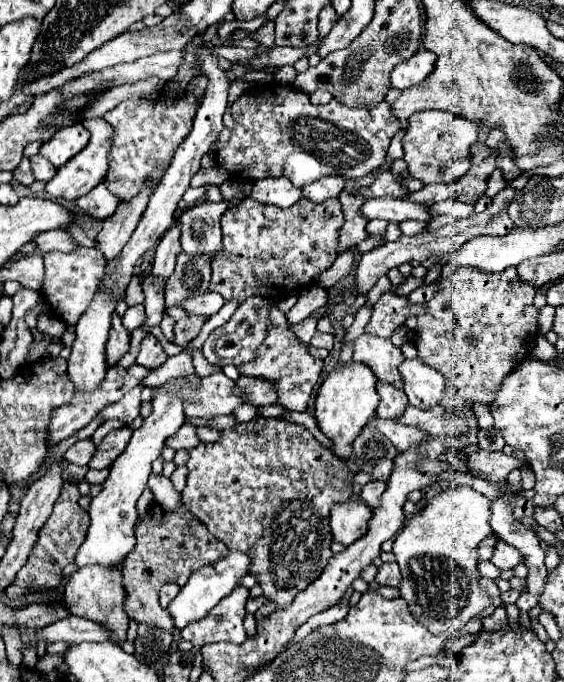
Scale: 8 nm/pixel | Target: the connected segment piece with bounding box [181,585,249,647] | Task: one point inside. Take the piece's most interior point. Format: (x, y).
(225, 621)

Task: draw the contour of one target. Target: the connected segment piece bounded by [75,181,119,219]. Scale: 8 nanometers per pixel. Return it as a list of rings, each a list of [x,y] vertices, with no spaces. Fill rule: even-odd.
[[[101,181],[101,185],[97,185],[93,191],[89,191],[87,195],[79,197],[75,201],[83,211],[91,213],[97,219],[107,219],[109,215],[113,215],[113,211],[119,205],[119,199],[107,189],[107,183]]]

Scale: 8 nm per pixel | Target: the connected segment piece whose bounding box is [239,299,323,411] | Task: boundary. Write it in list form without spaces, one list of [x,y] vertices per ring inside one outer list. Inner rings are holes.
[[[271,301],[269,307],[269,319],[271,319],[271,327],[267,331],[265,341],[261,343],[261,347],[257,349],[257,357],[251,363],[243,363],[239,367],[241,375],[251,375],[251,377],[263,377],[269,379],[273,383],[277,383],[277,391],[279,391],[279,405],[283,405],[289,411],[305,411],[307,403],[311,399],[311,391],[319,379],[319,373],[323,369],[323,359],[313,357],[307,349],[307,343],[303,343],[293,331],[291,325],[287,323],[287,319],[283,317],[279,305],[279,301]]]

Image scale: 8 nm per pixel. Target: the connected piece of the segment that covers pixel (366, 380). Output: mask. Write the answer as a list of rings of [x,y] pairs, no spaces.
[[[347,361],[341,365],[335,365],[333,371],[327,373],[327,379],[321,383],[315,399],[315,417],[319,423],[319,429],[333,441],[335,455],[339,459],[347,459],[353,451],[351,443],[361,433],[361,429],[367,425],[367,421],[375,415],[379,395],[377,395],[377,377],[365,363]]]

